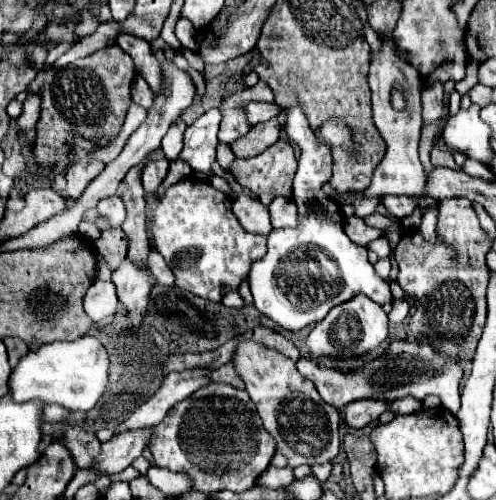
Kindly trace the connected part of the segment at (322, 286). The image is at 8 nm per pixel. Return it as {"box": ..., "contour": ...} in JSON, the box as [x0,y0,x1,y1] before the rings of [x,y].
{"box":[250,103,392,331],"contour":[[[296,103],[286,107],[284,133],[290,143],[300,147],[298,171],[294,177],[292,199],[298,205],[300,223],[296,229],[274,229],[268,237],[268,253],[250,269],[250,289],[254,307],[276,321],[280,327],[298,331],[306,325],[322,321],[326,313],[364,293],[378,305],[392,303],[388,281],[384,281],[368,263],[366,247],[348,239],[342,229],[342,211],[334,199],[322,193],[322,185],[332,177],[332,155],[326,145],[318,145],[314,131],[306,121],[306,113]]]}

